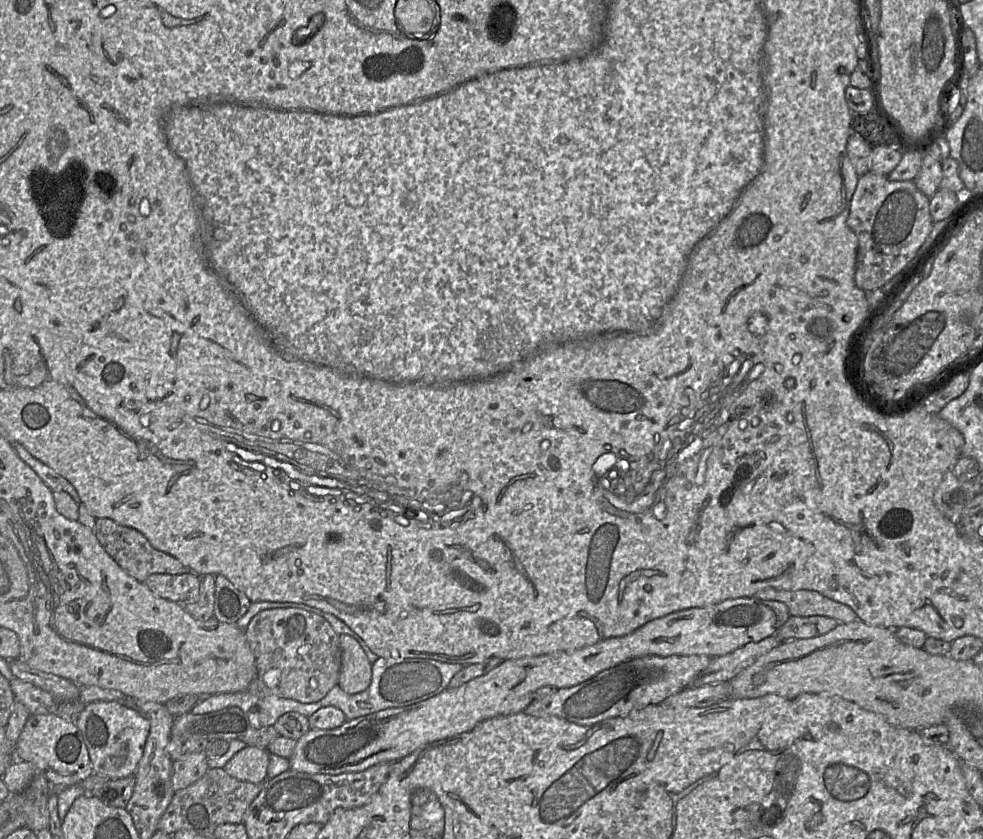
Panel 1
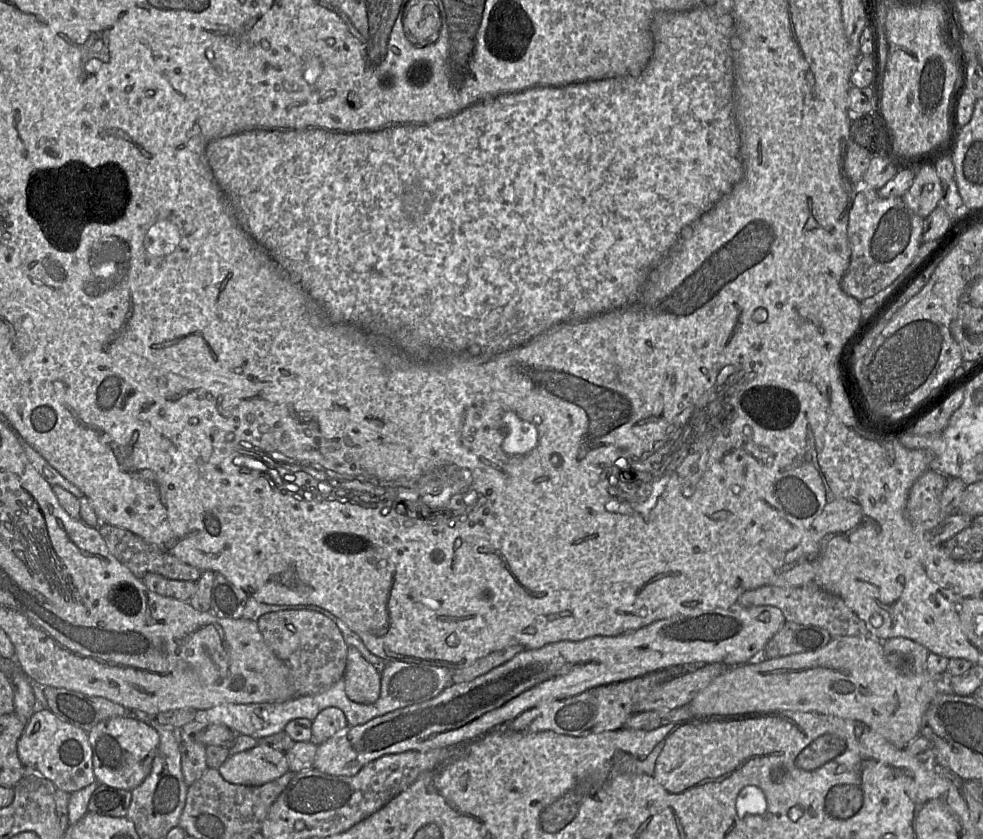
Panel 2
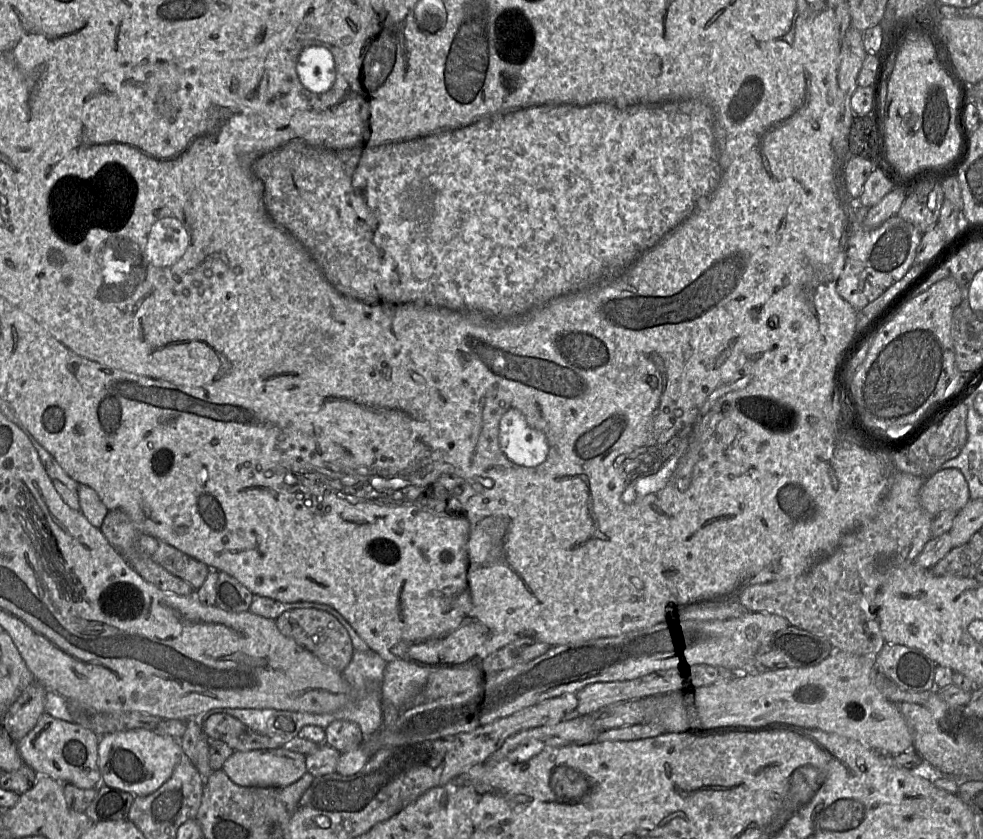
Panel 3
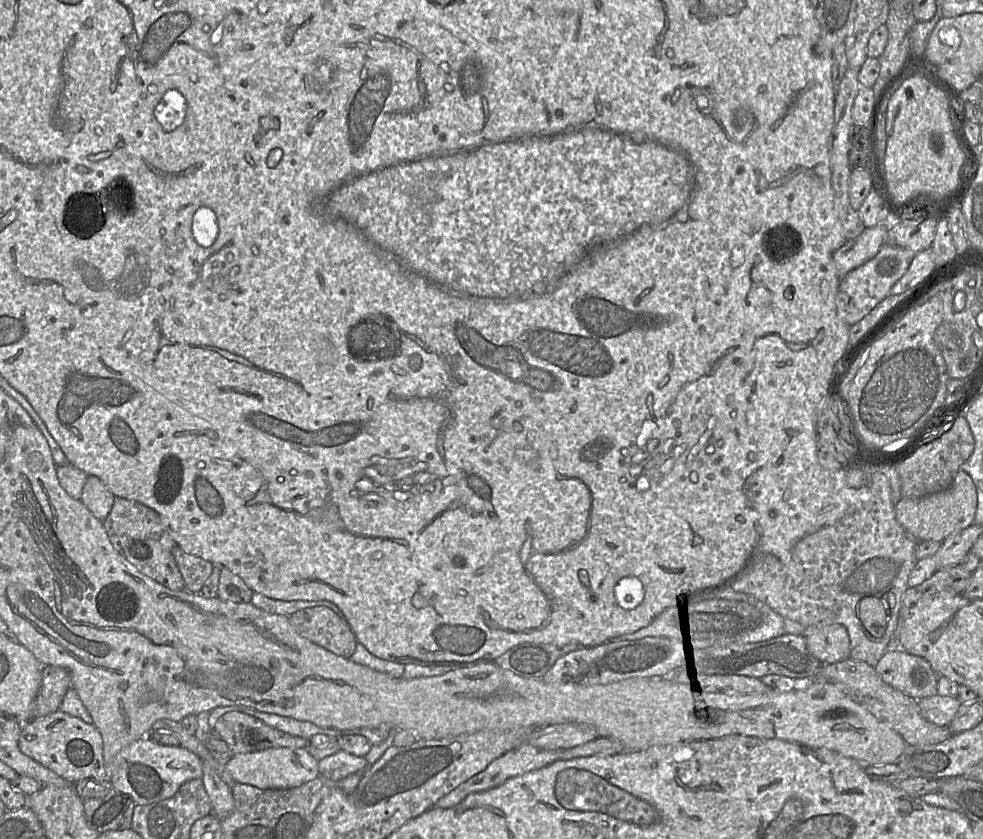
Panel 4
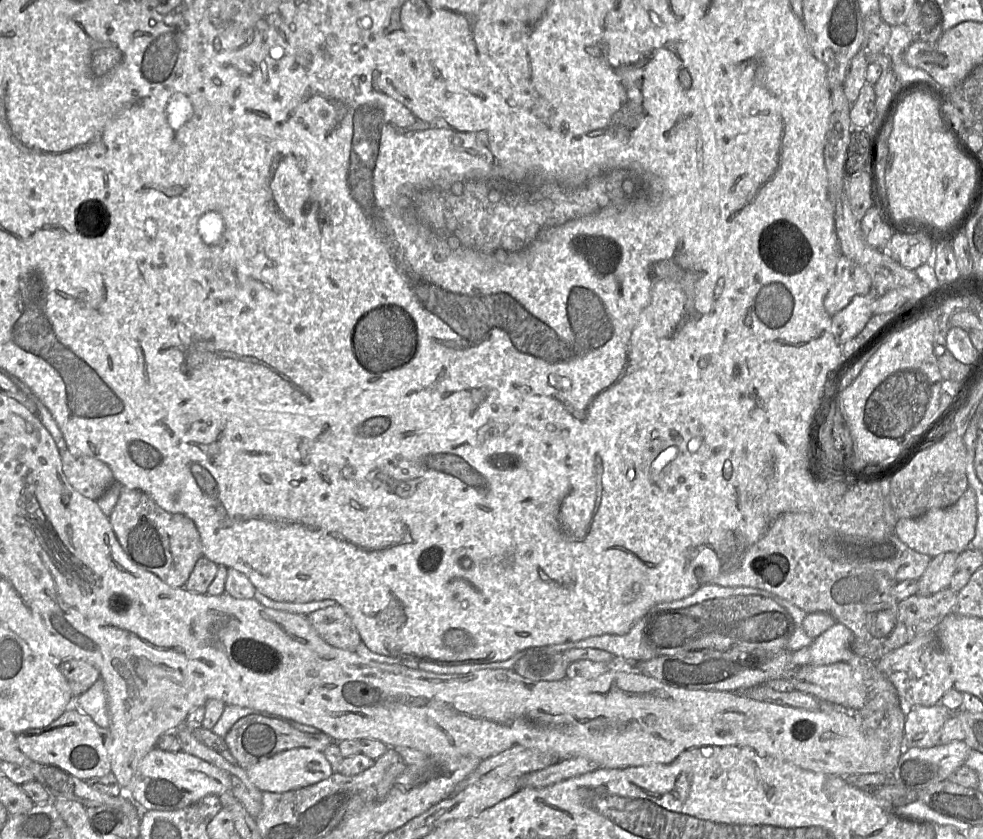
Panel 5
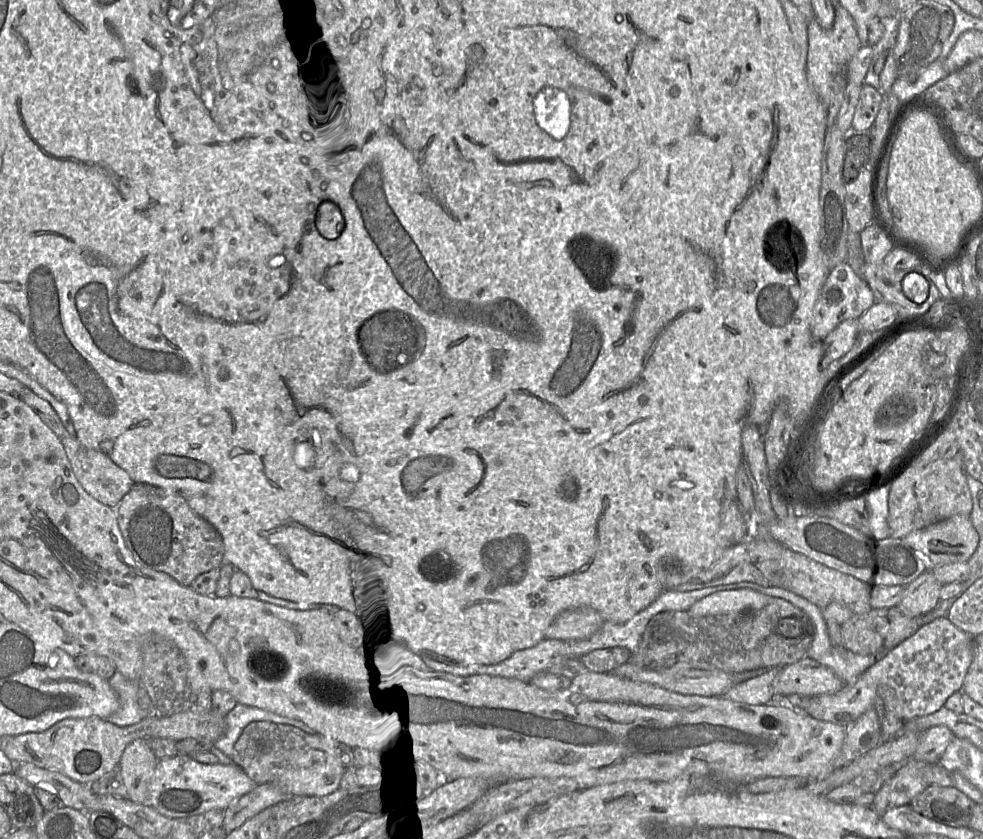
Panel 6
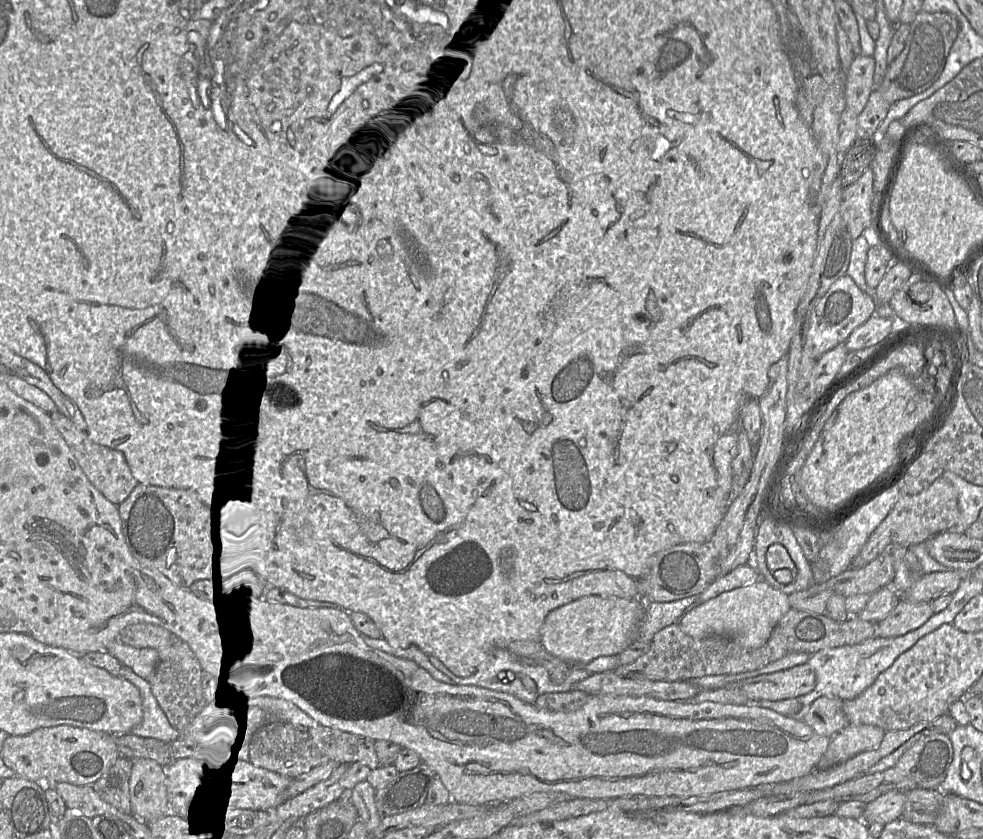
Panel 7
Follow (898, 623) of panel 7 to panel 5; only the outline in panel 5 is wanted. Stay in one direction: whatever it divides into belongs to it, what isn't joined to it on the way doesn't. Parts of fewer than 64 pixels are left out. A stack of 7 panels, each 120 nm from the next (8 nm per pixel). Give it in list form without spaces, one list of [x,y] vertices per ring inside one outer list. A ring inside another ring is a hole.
[[[945,552],[933,557],[919,578],[917,594],[929,596],[949,587],[956,572],[958,555],[956,552]]]

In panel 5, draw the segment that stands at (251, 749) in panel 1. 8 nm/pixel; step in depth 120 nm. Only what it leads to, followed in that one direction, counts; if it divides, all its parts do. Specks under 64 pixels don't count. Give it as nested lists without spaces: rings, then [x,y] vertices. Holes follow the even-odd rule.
[[[293,748],[275,754],[246,769],[247,775],[261,792],[287,792],[314,785],[333,773],[330,762],[323,752],[312,748]]]

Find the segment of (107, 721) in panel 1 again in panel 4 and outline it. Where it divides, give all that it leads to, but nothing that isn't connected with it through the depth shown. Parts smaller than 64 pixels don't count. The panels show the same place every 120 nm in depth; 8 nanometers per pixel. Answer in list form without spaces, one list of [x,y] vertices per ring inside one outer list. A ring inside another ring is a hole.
[[[150,737],[138,739],[122,748],[111,762],[109,780],[118,791],[132,797],[136,804],[152,804],[174,796],[180,787],[196,778],[202,779],[203,761],[192,751],[183,746],[168,746],[154,742]]]

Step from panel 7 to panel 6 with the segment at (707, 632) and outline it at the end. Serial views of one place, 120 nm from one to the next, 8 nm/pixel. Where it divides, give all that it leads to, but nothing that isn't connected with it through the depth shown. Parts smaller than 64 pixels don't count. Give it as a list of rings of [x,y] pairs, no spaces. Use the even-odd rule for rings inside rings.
[[[748,588],[719,591],[697,601],[687,611],[694,617],[739,613],[763,608],[771,598]]]

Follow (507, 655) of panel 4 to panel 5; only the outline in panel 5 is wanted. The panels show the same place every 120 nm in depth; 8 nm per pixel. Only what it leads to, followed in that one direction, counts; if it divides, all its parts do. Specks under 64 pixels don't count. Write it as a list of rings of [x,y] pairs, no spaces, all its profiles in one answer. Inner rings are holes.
[[[542,647],[524,651],[513,671],[531,681],[558,681],[566,678],[567,667],[577,660],[613,663],[615,657],[595,648],[572,648],[561,652],[547,652]]]

